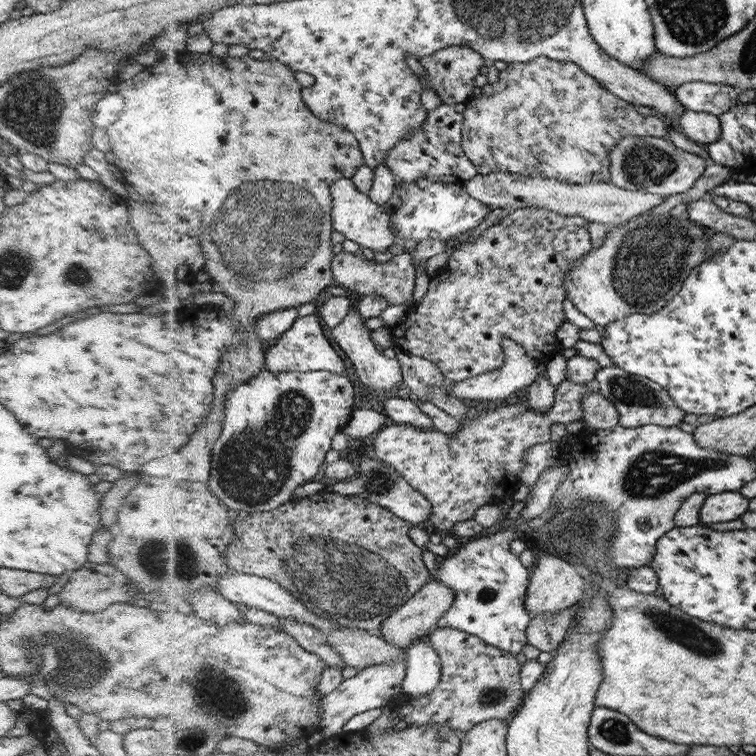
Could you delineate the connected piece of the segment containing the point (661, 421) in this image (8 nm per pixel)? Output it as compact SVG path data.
M616 365L600 367L595 374L595 384L598 392L602 393L619 412L619 424L626 428L638 428L647 424L658 426L679 426L684 418L685 410L679 407L677 402L670 396L670 393L656 384L653 380L643 376L626 372L626 369Z

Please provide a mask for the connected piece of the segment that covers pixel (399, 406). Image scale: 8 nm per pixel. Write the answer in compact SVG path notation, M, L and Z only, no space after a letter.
M387 397L384 399L388 416L395 423L411 424L423 430L433 430L436 427L431 414L424 412L418 407L414 398L404 399L401 397Z

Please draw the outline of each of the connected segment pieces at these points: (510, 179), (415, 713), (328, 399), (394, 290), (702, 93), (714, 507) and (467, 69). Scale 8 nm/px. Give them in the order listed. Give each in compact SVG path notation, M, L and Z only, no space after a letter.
M496 171L488 174L477 173L473 179L467 180L463 187L472 198L480 200L492 211L497 208L514 211L534 207L558 212L560 215L580 216L589 223L601 223L606 226L613 224L618 226L630 221L637 215L658 208L666 200L660 194L625 190L612 182L590 181L575 185L555 178L527 177L510 171Z
M439 626L430 632L427 639L441 660L440 683L424 697L414 698L403 692L393 704L401 718L418 726L438 723L460 734L485 720L512 717L512 710L516 712L516 706L522 704L524 696L518 676L520 664L512 658L512 653L508 654L478 636L457 628Z
M266 368L258 376L247 381L246 384L239 386L237 390L227 396L227 419L225 420L222 438L218 440L213 450L213 472L210 482L213 491L225 501L226 506L237 511L245 510L249 513L272 512L290 503L294 500L296 490L298 490L300 486L308 484L309 481L314 481L314 478L320 474L322 466L327 463L327 456L329 452L333 450L332 442L334 442L334 438L336 438L340 432L343 432L352 420L354 411L356 410L356 392L357 388L354 386L354 382L348 378L348 375L336 374L329 370L313 370L312 372L300 372L299 370L293 370L292 372L272 372Z
M346 252L338 254L333 261L335 280L340 282L340 286L356 290L359 294L385 296L389 304L407 305L410 300L414 300L415 269L414 258L412 258L412 254L408 253L393 257L385 264L370 262L364 257L354 256L354 254Z
M692 81L677 85L677 99L687 110L721 116L739 103L739 90L728 84Z
M738 491L708 495L700 511L700 520L709 525L714 522L730 522L748 511L749 499Z
M464 45L449 46L432 55L423 56L419 60L426 72L425 79L420 79L426 90L433 90L444 104L466 103L472 98L472 86L474 78L480 74L480 68L484 66L484 57L478 51L474 52L472 47Z

